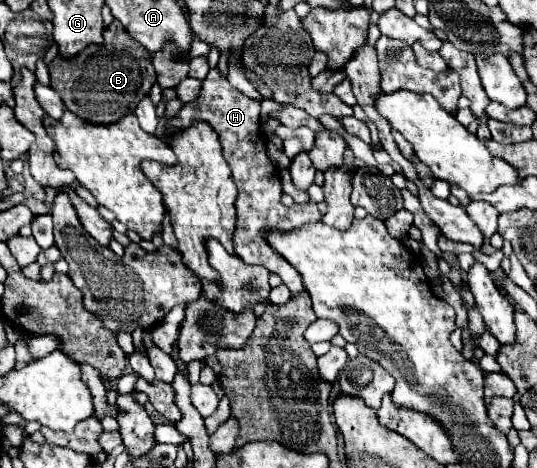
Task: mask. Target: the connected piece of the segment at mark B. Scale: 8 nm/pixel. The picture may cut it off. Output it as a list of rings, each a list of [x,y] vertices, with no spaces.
[[[118,19],[104,29],[104,45],[88,45],[74,59],[58,55],[48,69],[52,77],[50,85],[62,95],[66,109],[88,123],[100,125],[116,123],[126,113],[132,113],[140,97],[144,97],[156,81],[152,55],[130,37]]]

